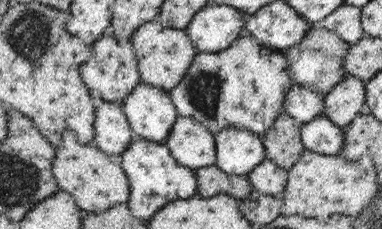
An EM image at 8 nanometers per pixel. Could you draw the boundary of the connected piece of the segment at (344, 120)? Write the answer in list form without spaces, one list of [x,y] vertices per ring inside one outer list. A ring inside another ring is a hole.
[[[347,76],[339,81],[339,84],[324,95],[324,115],[330,118],[335,124],[345,128],[350,125],[354,118],[366,110],[366,82],[355,76]]]

